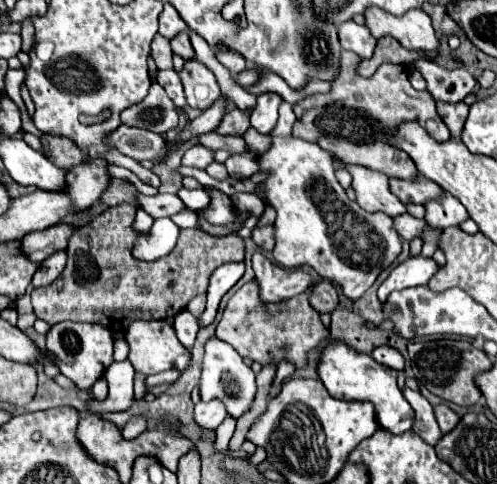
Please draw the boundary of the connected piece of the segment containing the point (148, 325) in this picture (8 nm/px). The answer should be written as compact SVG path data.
M163 320L157 322L131 322L129 330L125 330L125 340L129 344L129 362L137 372L145 376L165 372L165 370L185 370L189 366L189 350L177 340L175 330L167 326Z

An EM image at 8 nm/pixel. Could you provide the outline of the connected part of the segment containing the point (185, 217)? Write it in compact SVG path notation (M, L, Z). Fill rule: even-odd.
M181 210L173 216L173 222L179 226L179 228L195 228L197 226L197 216L195 212L191 210Z

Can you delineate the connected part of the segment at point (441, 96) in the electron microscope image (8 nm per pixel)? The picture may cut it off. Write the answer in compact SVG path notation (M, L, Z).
M419 60L413 68L417 68L423 74L427 82L427 92L433 96L435 102L463 102L465 96L469 96L477 84L473 74L463 66L447 70L435 62Z

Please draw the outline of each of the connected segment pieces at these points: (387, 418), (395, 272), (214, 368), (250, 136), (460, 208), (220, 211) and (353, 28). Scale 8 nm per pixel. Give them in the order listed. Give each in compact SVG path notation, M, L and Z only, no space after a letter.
M329 342L319 356L317 374L333 398L369 400L375 406L377 422L381 428L385 428L393 434L403 434L403 432L411 430L413 408L403 398L403 394L397 386L397 372L389 370L387 366L381 366L369 354L357 354L357 350L353 350L351 346L345 346L345 342Z
M413 256L391 270L389 278L379 286L377 296L381 302L385 302L393 290L403 290L409 286L427 286L429 278L435 272L437 272L435 260L423 258L423 256Z
M211 338L205 344L205 358L203 358L203 370L199 380L201 400L209 402L213 398L221 398L221 402L225 402L227 416L239 420L251 408L251 402L255 400L255 392L257 392L257 384L255 384L253 370L243 362L243 358L233 350L233 346L225 344L219 338Z
M249 128L249 130L243 134L243 140L247 142L249 150L255 152L255 154L263 154L263 150L267 150L267 148L271 146L269 136L263 136L263 134L259 134L259 132L253 130L253 128Z
M445 192L441 198L425 202L425 208L419 204L409 204L407 212L417 218L423 218L425 214L425 222L431 228L439 228L439 230L449 228L449 226L459 226L461 222L469 218L465 206L449 192Z
M213 190L213 202L209 204L209 208L205 208L205 218L211 220L217 226L223 224L231 224L233 222L233 210L229 208L231 198L219 190Z
M343 22L339 26L339 40L345 50L359 54L361 58L371 58L377 40L369 34L367 26L359 26L355 22Z

